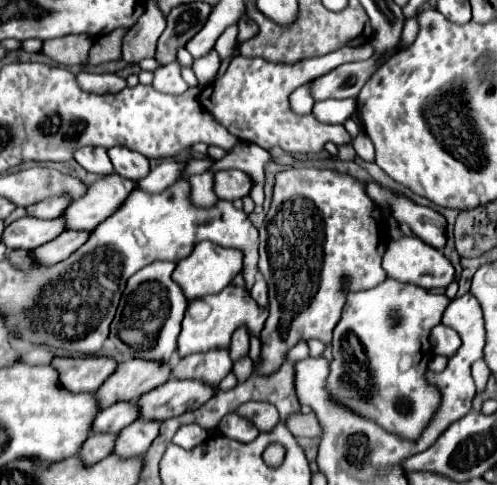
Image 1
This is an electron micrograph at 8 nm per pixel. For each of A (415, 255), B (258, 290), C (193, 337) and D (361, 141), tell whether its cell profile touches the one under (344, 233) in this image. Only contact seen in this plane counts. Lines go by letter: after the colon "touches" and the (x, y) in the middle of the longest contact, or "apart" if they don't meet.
A: touches (382, 259)
B: touches (267, 288)
C: touches (265, 321)
D: apart

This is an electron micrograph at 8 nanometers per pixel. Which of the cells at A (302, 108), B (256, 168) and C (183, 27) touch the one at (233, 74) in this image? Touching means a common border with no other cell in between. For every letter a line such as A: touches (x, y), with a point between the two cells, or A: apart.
A: touches (290, 106)
B: touches (255, 143)
C: apart

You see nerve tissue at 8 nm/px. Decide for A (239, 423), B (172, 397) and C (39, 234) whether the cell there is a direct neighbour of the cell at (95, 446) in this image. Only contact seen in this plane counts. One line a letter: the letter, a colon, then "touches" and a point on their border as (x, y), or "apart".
A: apart
B: apart
C: apart

